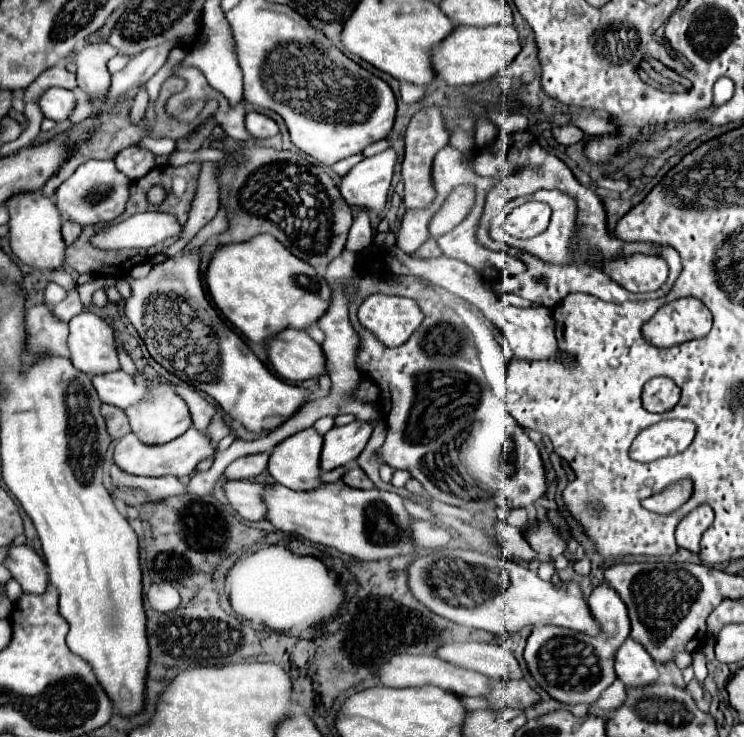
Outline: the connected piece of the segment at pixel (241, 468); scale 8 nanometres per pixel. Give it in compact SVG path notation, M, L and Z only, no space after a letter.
M254 453L232 461L226 469L226 479L252 479L258 477L268 465L268 453Z

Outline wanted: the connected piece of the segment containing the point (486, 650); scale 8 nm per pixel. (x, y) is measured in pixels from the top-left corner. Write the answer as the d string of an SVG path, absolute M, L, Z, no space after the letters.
M448 643L438 647L436 655L456 667L482 673L490 679L522 677L522 669L512 651L494 643Z

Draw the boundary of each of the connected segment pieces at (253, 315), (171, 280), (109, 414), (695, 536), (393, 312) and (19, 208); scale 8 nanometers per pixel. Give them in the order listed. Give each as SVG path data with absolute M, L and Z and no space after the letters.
M268 233L256 235L250 241L242 243L230 243L220 247L206 269L206 285L212 301L216 307L224 313L224 317L250 341L264 343L270 335L276 331L282 331L286 327L292 329L306 329L310 323L322 317L322 311L326 311L326 305L330 303L330 287L326 287L324 277L320 277L314 267L308 263L298 261L278 239L270 237Z
M180 255L152 267L144 279L128 277L132 297L126 299L124 313L144 339L150 355L166 371L196 391L210 395L226 415L240 421L248 431L274 431L290 415L298 413L312 399L312 393L272 375L248 345L222 323L204 295L198 263L198 255Z
M102 405L102 415L106 419L106 427L112 439L120 439L122 435L130 433L130 425L126 413L114 405Z
M702 505L688 513L680 525L676 527L676 543L682 549L688 549L692 553L700 553L700 535L708 529L708 525L714 521L714 513L710 507Z
M372 295L360 309L358 319L362 327L372 331L386 347L398 347L410 339L420 327L424 313L416 301L397 295Z
M42 193L22 195L22 199L14 199L8 207L10 211L10 247L12 253L26 265L50 273L64 269L66 265L66 243L62 239L62 217L56 203Z

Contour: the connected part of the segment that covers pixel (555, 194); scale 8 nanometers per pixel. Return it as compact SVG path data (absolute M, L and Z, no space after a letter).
M538 191L528 197L522 197L528 201L546 203L552 207L552 221L550 227L528 241L516 241L516 247L522 251L528 251L548 263L564 263L570 245L570 237L574 235L574 221L576 221L576 201L568 197L562 191Z

